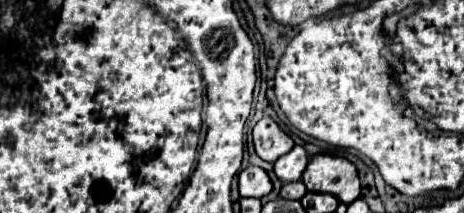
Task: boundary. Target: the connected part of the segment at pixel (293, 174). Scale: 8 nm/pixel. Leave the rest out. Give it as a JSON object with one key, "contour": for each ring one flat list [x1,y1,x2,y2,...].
{"contour":[[294,146,288,154,284,154,274,162,274,174,282,182,296,182,302,178,306,164,308,164,306,150,302,146]]}

